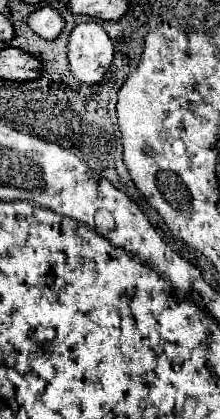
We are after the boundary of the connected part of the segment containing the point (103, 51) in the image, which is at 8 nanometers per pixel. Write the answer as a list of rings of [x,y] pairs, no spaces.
[[[96,21],[80,23],[68,41],[68,63],[82,83],[98,83],[112,63],[112,41]]]

